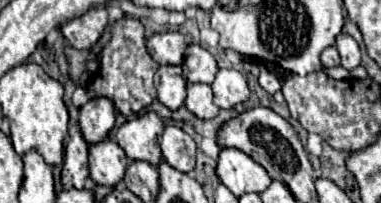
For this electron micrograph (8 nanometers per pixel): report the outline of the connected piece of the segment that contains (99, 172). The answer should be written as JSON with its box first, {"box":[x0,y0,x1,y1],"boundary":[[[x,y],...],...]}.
{"box":[89,140,127,186],"boundary":[[[103,140],[89,148],[91,180],[97,186],[117,186],[125,178],[127,156],[117,142]]]}

